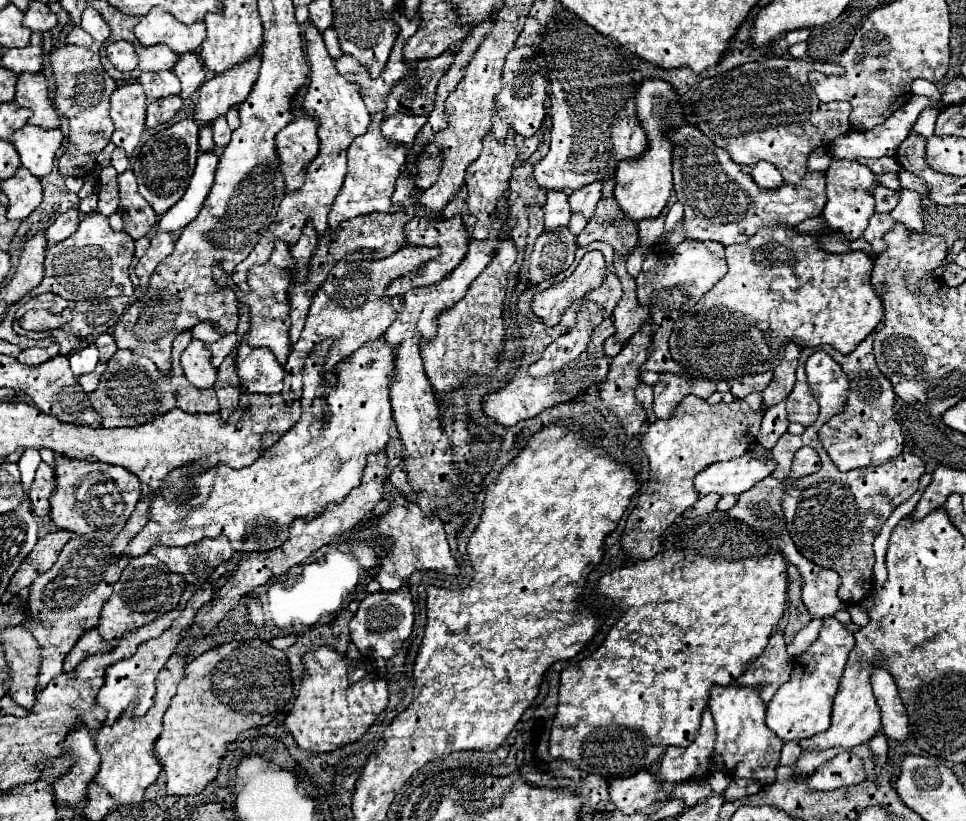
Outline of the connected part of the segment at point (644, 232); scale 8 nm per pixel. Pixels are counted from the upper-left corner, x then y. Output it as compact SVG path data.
M660 214L658 218L638 222L638 230L640 230L640 240L642 240L642 246L644 246L644 252L650 252L652 246L656 244L656 240L664 232L664 214Z

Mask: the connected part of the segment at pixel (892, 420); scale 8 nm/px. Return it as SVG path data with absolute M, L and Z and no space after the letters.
M870 334L852 354L846 354L846 356L842 356L832 346L820 346L820 350L828 352L842 366L848 378L852 378L846 410L834 416L828 424L820 428L820 442L842 472L848 472L852 468L864 468L870 464L884 464L896 458L904 448L902 446L904 434L894 414L896 394L888 378L884 378L876 368L874 354L872 354L872 340L874 340L874 334Z

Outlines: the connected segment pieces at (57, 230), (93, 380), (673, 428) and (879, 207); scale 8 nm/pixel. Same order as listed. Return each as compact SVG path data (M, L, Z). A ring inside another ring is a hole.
M70 208L68 212L64 212L60 218L56 218L56 222L46 230L46 238L48 238L48 244L56 244L64 238L68 238L72 232L76 232L78 224L80 224L80 210L78 208Z
M98 362L98 366L96 366L96 370L94 370L94 372L84 374L84 376L80 376L80 378L78 378L80 386L84 388L84 392L92 392L92 390L96 390L96 386L98 386L98 382L100 382L100 376L102 376L102 372L104 372L106 368L108 368L108 366L106 366L106 362Z
M752 392L748 398L730 404L720 402L716 406L690 394L678 404L672 418L656 420L648 434L642 436L642 448L650 460L652 480L648 482L646 492L640 494L634 512L626 522L622 550L636 558L642 556L644 560L656 556L662 546L662 532L700 498L698 490L694 490L696 474L712 462L744 456L750 446L756 444L764 410L760 392Z
M884 186L874 188L874 198L876 198L876 212L882 212L882 214L892 212L898 204L898 194Z

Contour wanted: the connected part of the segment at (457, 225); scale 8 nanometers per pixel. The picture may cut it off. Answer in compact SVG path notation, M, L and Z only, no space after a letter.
M440 214L438 216L432 216L432 218L412 218L406 226L406 236L408 236L408 244L410 246L436 246L442 250L442 254L434 260L430 260L422 270L420 274L416 276L404 276L404 278L398 278L390 284L388 288L388 294L390 296L398 296L398 294L404 294L408 292L410 288L416 288L416 286L426 286L426 284L436 284L440 282L440 278L446 278L448 274L452 274L452 270L464 260L464 254L468 252L468 230L464 228L464 220L460 214L456 214L454 218L442 218Z

